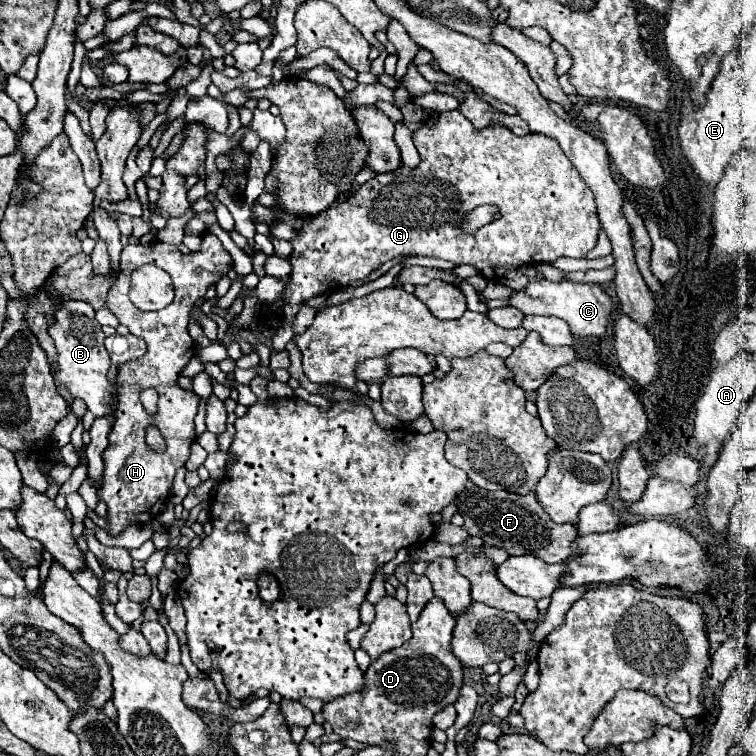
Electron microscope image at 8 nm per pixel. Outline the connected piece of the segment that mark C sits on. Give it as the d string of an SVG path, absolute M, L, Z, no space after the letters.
M532 280L526 290L514 292L510 296L512 306L516 306L524 314L536 316L556 316L568 322L574 336L596 336L604 338L610 322L610 314L614 308L612 298L598 286L590 282L548 282L548 280Z

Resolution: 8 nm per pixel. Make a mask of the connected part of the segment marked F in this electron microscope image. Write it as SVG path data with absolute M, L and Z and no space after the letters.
M470 486L458 498L458 512L464 516L464 530L470 536L482 538L488 546L504 548L510 556L532 554L548 564L556 564L568 562L578 554L578 550L572 546L572 542L578 538L576 524L556 524L544 512L544 508L540 508L534 494L518 496L506 490L488 492L478 486Z

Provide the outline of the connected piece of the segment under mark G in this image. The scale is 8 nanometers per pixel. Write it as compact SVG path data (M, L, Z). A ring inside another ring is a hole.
M442 112L436 120L436 126L422 126L418 132L414 132L414 144L420 152L420 164L418 168L410 170L406 166L400 166L396 172L390 174L378 174L376 178L372 178L370 182L366 182L364 186L360 186L356 190L354 196L346 198L346 200L338 200L336 204L332 204L328 210L320 212L314 218L306 218L304 226L300 230L300 236L296 240L292 240L294 252L290 256L290 264L292 264L292 274L288 278L288 288L286 288L286 304L302 304L322 292L326 292L330 286L348 286L348 282L352 280L362 280L366 278L372 270L380 268L384 262L398 258L398 256L434 256L434 258L442 258L442 260L452 260L456 264L470 264L474 266L482 276L486 276L488 280L498 280L504 278L510 270L520 268L522 264L540 264L540 262L554 262L560 256L570 256L570 258L584 258L586 252L590 252L596 246L596 238L600 232L600 220L598 220L598 212L596 212L596 204L594 204L594 196L588 190L588 186L580 180L576 168L572 166L572 162L564 156L564 152L560 152L560 146L556 144L556 140L544 136L544 134L528 134L528 136L516 136L514 132L510 132L506 126L496 126L496 128L484 128L480 132L476 132L472 128L472 124L458 112ZM482 204L496 204L500 208L502 218L498 222L486 224L484 228L480 228L474 236L468 236L460 230L460 218L462 214L474 210L476 206Z

